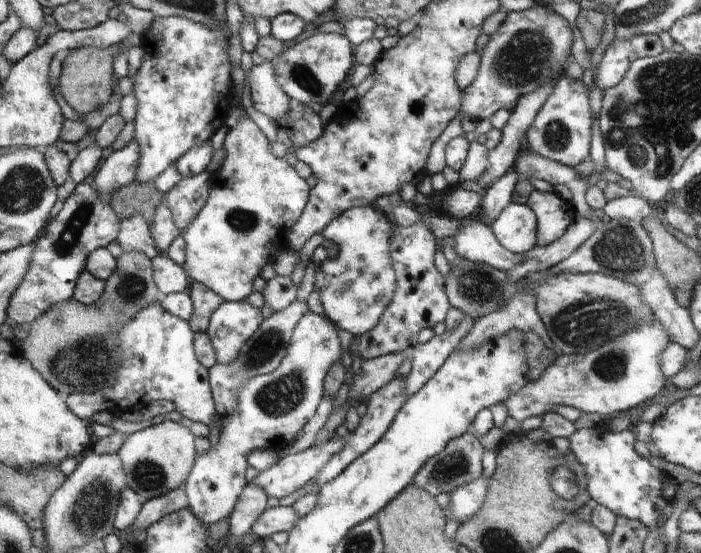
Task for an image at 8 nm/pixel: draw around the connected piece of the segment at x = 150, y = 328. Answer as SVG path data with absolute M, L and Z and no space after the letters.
M160 299L146 306L136 320L124 326L120 340L124 364L118 372L116 386L94 394L78 392L66 398L78 416L88 422L94 418L94 414L108 410L118 418L126 412L142 411L156 400L170 400L190 420L202 422L208 427L213 424L217 403L214 400L210 368L206 368L198 359L190 321L170 312Z

